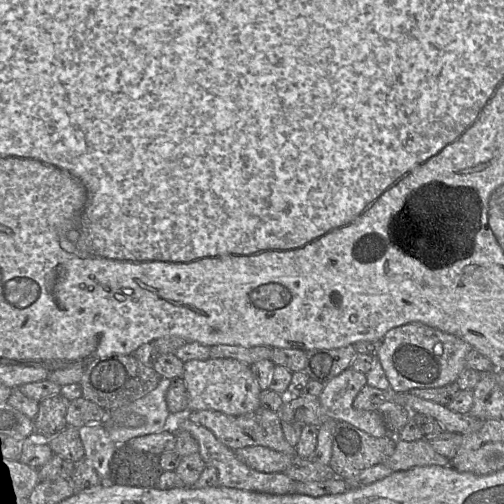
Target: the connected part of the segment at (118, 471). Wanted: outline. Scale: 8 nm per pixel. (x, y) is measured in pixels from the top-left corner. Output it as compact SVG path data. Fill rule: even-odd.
M119 445L111 461L111 482L125 487L157 488L164 473L160 455Z

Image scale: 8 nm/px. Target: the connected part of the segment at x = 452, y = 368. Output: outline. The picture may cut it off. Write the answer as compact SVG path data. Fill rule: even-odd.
M420 322L390 329L381 340L377 354L396 394L416 388L438 388L454 383L466 368L466 356L473 349L463 339Z

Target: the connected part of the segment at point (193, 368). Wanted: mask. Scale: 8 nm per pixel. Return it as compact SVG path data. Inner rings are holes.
M231 358L190 360L184 363L182 375L188 392L188 410L219 411L228 415L244 415L260 407L261 389L250 367Z

